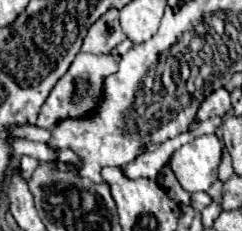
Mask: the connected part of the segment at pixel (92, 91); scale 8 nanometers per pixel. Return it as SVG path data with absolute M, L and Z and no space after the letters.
M80 52L74 58L74 62L68 68L68 72L56 82L56 86L52 88L52 92L46 98L44 106L40 108L36 126L52 130L54 124L60 122L60 120L64 120L64 118L84 116L86 112L94 110L98 106L98 100L100 100L104 78L110 76L110 74L114 74L116 70L118 70L118 60L114 56L110 56L110 54L86 54L86 52Z

